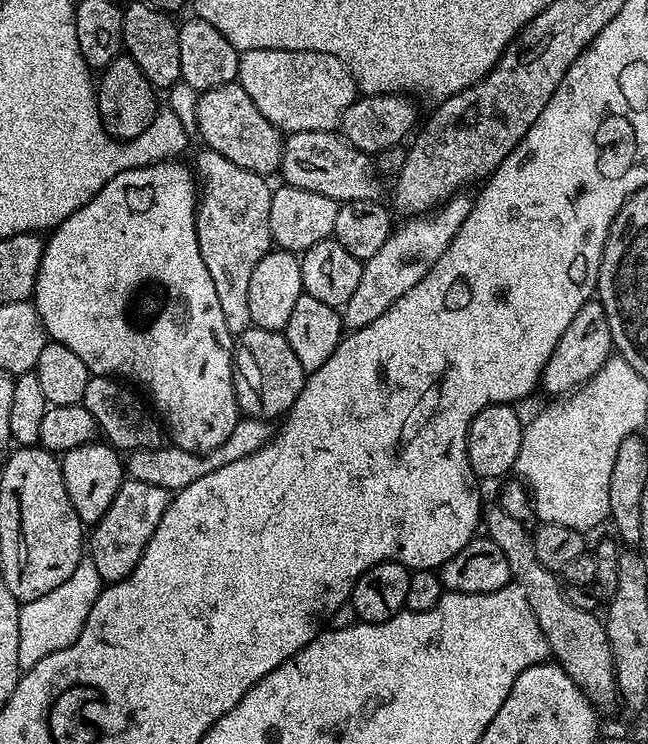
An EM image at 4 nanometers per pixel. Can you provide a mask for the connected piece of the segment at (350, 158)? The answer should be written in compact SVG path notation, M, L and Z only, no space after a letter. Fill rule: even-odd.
M298 131L289 133L284 141L283 158L280 160L278 170L280 175L282 174L283 180L281 181L287 187L325 194L341 203L350 200L376 200L379 197L379 177L373 159L367 153L353 147L344 137L333 131Z

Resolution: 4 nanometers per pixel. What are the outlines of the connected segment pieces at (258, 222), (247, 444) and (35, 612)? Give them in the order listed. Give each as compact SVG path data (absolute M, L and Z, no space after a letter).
M203 150L196 156L194 176L199 184L198 207L196 209L196 237L198 250L202 254L202 262L206 262L206 270L214 282L214 291L218 294L218 303L222 306L222 318L226 322L226 330L233 337L241 336L247 328L253 327L250 318L250 274L254 274L254 266L267 252L273 251L274 245L270 234L270 202L273 189L268 188L268 180L256 172L247 172L245 168L234 166L222 154L211 150Z
M251 418L237 419L234 430L230 430L230 438L222 442L209 452L191 452L182 450L175 446L160 448L161 446L140 446L126 456L126 472L129 477L138 482L150 482L150 486L162 486L168 489L169 493L176 494L181 488L190 486L190 482L198 482L202 474L210 474L218 466L226 466L230 462L238 462L254 450L258 450L263 444L267 444L270 439L270 424L266 420L254 420Z
M84 558L74 574L70 574L70 578L62 582L62 586L54 586L54 590L50 590L50 594L42 594L42 598L21 603L18 618L18 662L21 669L30 669L42 662L42 658L70 647L82 634L90 610L101 591L102 581L98 566L94 566L91 558Z

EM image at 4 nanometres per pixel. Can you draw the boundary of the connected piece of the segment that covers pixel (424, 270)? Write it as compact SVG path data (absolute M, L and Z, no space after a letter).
M464 195L451 196L439 208L405 219L408 221L393 231L382 250L378 250L374 258L363 261L362 279L358 281L358 287L350 297L350 302L346 302L342 310L342 324L345 329L355 330L370 326L374 318L386 314L386 310L390 310L390 306L394 306L394 302L398 302L398 298L406 294L406 290L414 290L414 286L422 282L429 270L436 267L438 258L442 258L446 246L450 246L472 209L473 197Z

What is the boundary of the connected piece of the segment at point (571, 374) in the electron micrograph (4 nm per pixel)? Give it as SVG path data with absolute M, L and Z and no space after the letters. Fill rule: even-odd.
M599 299L587 300L576 309L574 320L566 326L566 334L558 338L558 346L554 354L548 357L542 373L542 388L549 392L549 397L563 398L585 384L613 355L614 345L610 334L610 322L606 318L606 310Z

